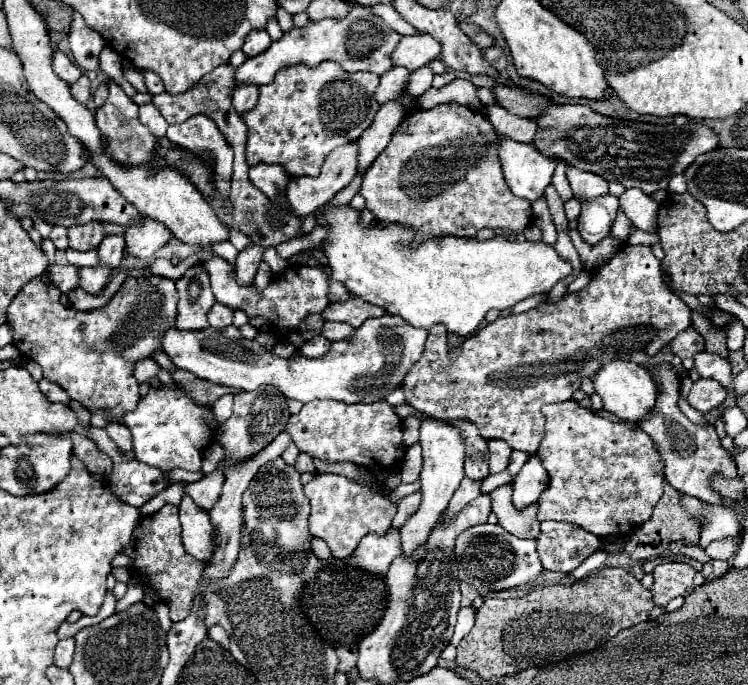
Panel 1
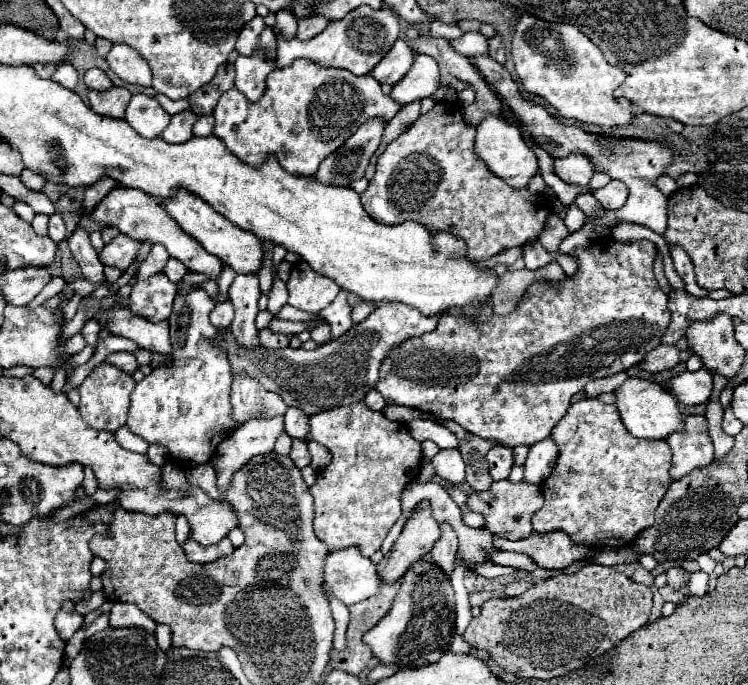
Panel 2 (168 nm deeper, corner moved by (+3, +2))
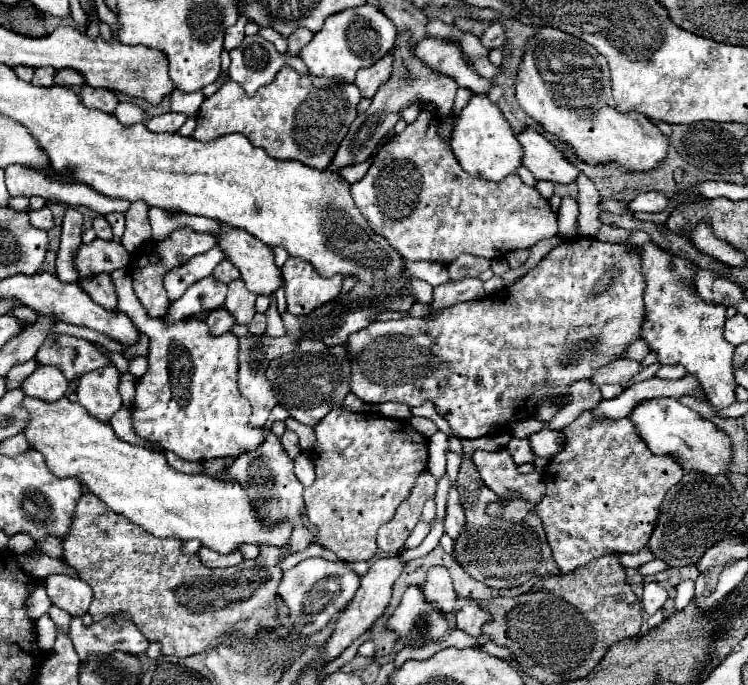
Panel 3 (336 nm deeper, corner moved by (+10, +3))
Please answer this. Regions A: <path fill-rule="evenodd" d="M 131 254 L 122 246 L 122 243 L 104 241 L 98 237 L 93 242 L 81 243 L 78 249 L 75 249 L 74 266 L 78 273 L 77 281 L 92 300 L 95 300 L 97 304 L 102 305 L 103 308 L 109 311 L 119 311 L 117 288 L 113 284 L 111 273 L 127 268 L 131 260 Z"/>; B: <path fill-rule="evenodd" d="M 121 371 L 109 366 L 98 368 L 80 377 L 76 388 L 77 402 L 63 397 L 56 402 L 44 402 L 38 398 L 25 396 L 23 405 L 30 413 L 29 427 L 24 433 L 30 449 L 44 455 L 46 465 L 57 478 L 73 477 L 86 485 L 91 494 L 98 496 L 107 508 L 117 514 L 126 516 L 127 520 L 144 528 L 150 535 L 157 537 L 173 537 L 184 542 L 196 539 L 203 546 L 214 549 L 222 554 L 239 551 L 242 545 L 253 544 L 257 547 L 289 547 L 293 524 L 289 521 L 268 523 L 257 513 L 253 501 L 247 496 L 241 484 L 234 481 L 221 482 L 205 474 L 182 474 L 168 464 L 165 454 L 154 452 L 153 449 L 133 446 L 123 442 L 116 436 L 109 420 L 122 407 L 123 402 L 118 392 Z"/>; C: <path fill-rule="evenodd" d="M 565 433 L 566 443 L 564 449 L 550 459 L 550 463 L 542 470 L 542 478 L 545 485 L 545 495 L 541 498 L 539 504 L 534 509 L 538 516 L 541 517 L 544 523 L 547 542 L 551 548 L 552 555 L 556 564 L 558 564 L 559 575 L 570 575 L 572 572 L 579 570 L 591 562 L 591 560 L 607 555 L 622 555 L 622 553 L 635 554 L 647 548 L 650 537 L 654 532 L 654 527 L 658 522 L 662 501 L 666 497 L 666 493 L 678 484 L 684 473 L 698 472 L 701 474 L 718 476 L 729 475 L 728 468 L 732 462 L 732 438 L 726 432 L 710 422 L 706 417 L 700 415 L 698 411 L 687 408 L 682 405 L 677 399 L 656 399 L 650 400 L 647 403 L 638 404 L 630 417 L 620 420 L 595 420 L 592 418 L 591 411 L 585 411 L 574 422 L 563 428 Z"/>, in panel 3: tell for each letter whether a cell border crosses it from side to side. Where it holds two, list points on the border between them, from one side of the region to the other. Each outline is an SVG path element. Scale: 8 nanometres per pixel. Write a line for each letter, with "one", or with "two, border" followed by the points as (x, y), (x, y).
A: two, border (110, 273), (102, 272), (91, 275), (79, 282)
B: two, border (77, 400), (93, 415), (108, 423)
C: two, border (630, 417), (637, 434), (645, 444), (655, 454), (670, 456), (684, 472)

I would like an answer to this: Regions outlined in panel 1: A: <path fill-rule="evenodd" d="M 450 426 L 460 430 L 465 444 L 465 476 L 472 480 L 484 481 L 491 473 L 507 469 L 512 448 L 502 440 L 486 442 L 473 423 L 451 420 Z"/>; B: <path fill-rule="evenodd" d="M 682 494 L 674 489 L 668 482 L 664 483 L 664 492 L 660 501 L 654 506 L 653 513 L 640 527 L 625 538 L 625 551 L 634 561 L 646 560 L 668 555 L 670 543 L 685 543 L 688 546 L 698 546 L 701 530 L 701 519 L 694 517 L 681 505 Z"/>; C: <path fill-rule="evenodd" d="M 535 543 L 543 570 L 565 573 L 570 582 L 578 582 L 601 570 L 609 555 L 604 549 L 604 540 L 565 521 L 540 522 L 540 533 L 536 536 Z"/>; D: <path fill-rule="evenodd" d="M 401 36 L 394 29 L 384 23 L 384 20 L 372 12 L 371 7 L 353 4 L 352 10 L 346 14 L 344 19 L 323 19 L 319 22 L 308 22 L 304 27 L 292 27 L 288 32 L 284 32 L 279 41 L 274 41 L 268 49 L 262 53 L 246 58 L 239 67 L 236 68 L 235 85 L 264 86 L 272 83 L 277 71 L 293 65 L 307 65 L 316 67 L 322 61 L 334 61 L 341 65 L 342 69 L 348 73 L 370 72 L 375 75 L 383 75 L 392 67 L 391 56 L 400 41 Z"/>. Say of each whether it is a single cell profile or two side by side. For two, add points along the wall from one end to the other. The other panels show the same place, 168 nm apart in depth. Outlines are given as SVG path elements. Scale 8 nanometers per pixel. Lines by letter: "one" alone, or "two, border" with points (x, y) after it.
A: two, border (487, 442), (488, 470), (490, 473)
B: one
C: two, border (603, 549), (590, 554), (567, 574)
D: one

